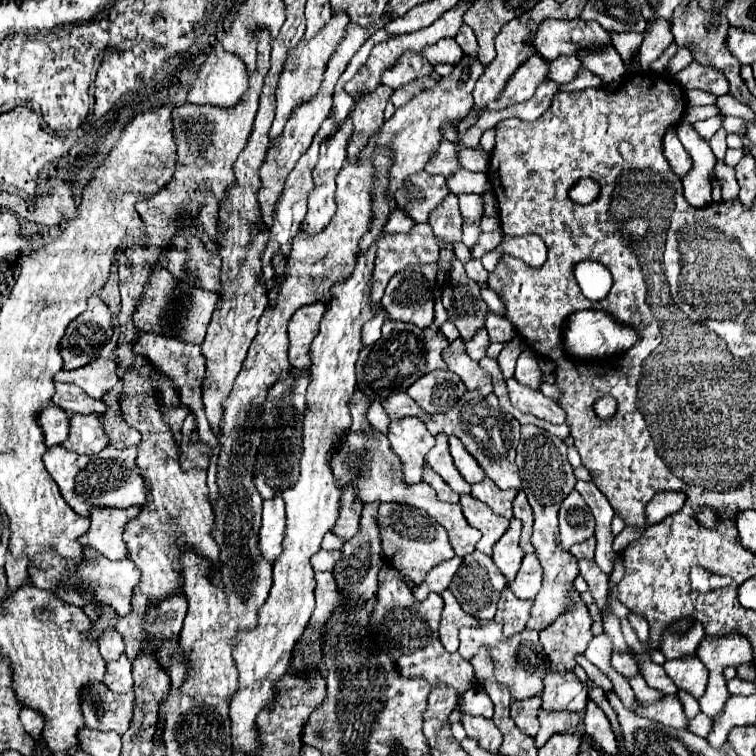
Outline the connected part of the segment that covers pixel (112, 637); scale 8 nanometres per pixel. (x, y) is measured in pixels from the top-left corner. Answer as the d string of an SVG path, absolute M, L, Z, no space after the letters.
M105 630L101 636L99 636L99 650L101 650L101 656L111 662L111 660L117 660L119 654L123 654L123 638L113 632L113 630Z

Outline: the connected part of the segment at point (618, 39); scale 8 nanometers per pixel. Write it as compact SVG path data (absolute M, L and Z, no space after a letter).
M611 32L611 42L613 42L615 50L617 50L623 58L629 58L629 60L625 60L625 64L629 64L629 62L631 62L631 58L633 58L635 50L639 48L641 40L643 40L643 36L641 36L641 34L633 34L633 32L615 34L615 32Z

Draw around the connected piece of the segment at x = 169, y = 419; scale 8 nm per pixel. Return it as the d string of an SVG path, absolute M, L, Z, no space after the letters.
M177 406L177 408L165 408L165 422L169 428L173 428L173 436L177 436L177 444L181 442L181 424L189 416L189 408Z

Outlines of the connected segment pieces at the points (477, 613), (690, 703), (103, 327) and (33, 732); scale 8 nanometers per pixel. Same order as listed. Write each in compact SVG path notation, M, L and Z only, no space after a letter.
M475 550L463 558L463 564L455 572L449 590L469 616L493 620L501 590L505 586L507 580L501 576L493 560Z
M679 690L679 692L677 692L677 698L681 698L681 704L683 704L683 708L685 708L685 716L687 716L687 718L693 718L693 716L697 716L697 714L701 712L697 700L695 700L689 692Z
M99 296L87 300L87 310L69 324L61 338L63 368L75 370L99 356L101 348L113 334L113 316Z
M24 707L19 715L19 718L24 723L25 731L36 741L43 742L41 732L44 727L44 718L36 710Z

